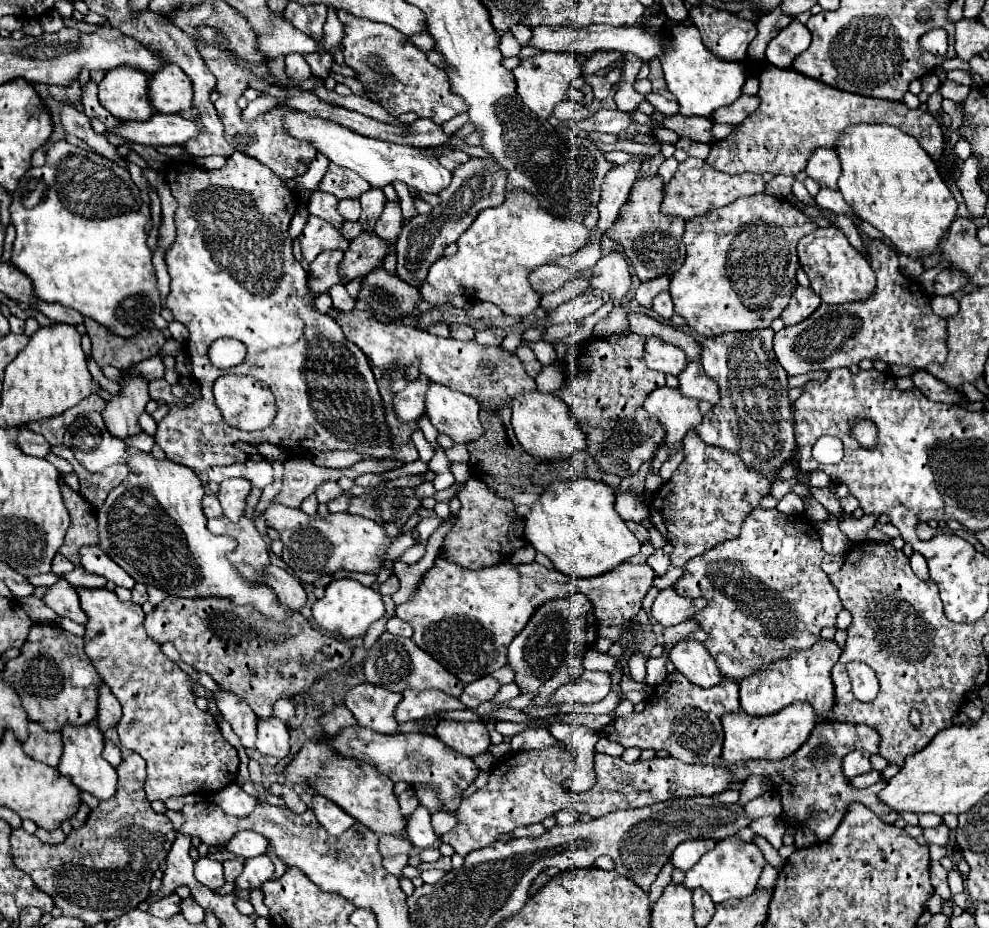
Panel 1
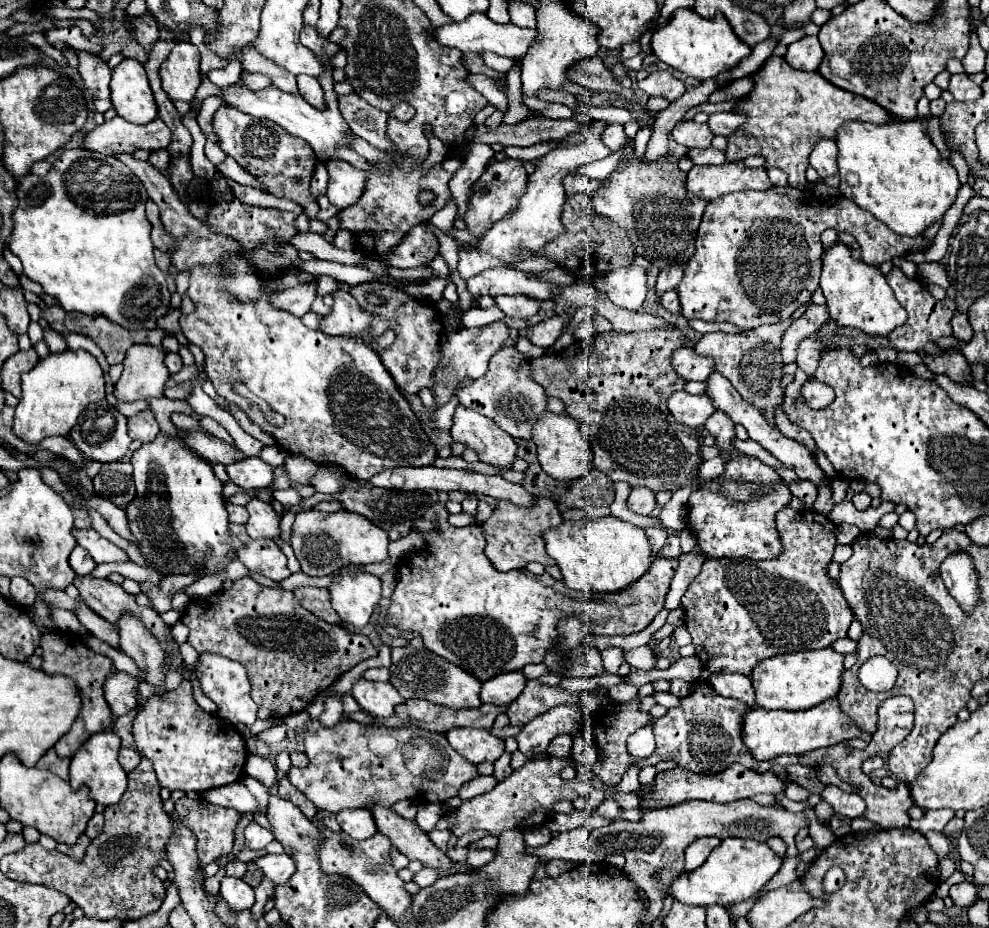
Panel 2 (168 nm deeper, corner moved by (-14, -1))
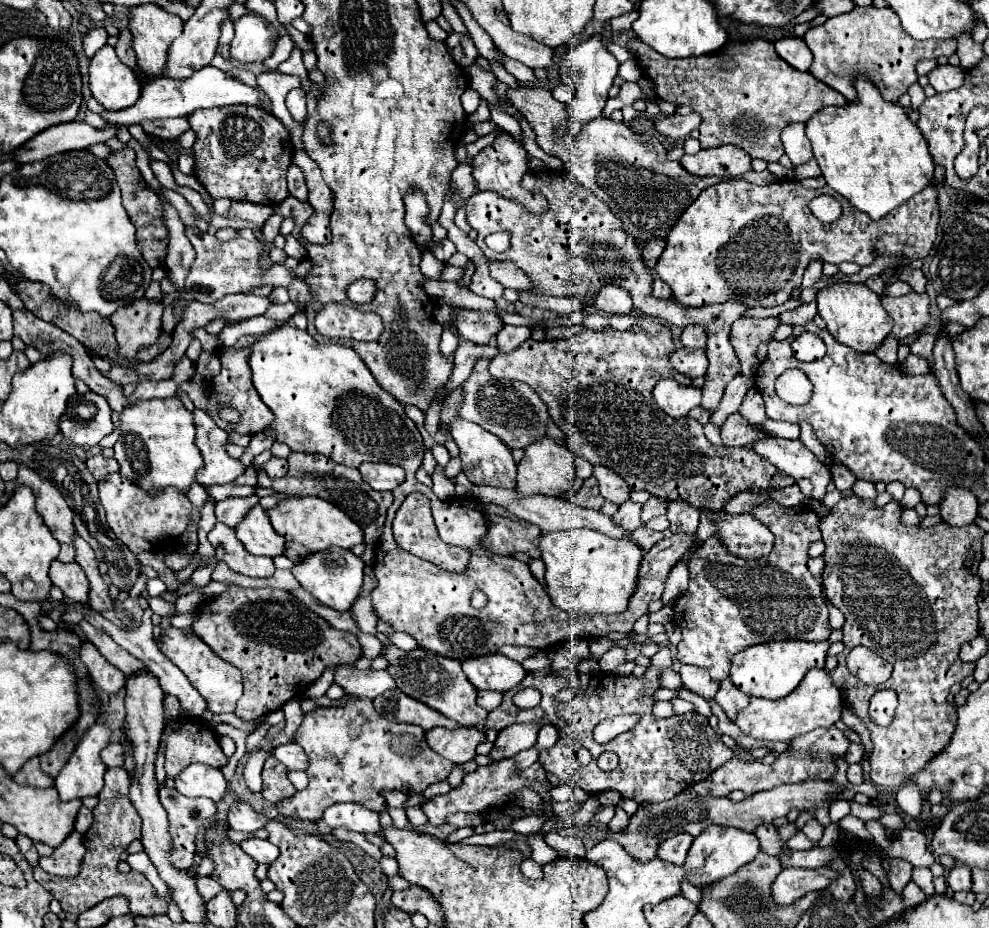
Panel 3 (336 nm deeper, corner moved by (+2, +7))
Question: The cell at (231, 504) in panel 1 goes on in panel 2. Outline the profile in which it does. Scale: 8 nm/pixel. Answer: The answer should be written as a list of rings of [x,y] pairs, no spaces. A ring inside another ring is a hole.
[[[254,498],[246,504],[246,510],[250,512],[250,520],[246,524],[250,538],[272,540],[272,542],[280,540],[280,518],[282,516],[276,514],[268,502]]]

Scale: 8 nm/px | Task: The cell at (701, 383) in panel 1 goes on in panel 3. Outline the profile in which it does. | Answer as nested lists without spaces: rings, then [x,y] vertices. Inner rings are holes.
[[[766,432],[764,438],[752,442],[752,450],[774,464],[780,472],[792,476],[804,496],[816,500],[824,498],[826,486],[832,480],[830,468],[818,462],[800,440],[786,440]]]

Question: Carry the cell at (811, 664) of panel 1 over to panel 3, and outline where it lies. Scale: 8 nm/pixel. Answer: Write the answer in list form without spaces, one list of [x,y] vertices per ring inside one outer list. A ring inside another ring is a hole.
[[[788,640],[788,642],[768,642],[758,644],[742,650],[732,658],[730,668],[730,680],[738,690],[750,690],[744,692],[748,696],[766,698],[766,700],[778,700],[788,696],[796,690],[796,686],[802,682],[808,670],[812,668],[824,668],[826,650],[830,642],[802,642],[802,640]]]

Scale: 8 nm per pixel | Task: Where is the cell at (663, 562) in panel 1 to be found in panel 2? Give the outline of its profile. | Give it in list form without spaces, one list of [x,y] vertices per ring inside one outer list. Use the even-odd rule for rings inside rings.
[[[670,534],[664,548],[656,554],[656,556],[664,556],[664,558],[678,558],[680,552],[680,536],[678,534]]]

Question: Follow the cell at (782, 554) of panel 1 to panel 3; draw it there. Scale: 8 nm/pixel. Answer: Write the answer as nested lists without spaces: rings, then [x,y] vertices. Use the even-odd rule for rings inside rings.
[[[764,502],[752,512],[760,512],[760,522],[768,526],[770,532],[776,536],[774,550],[760,560],[744,560],[728,554],[726,548],[722,548],[720,540],[716,536],[710,536],[692,554],[688,564],[690,586],[672,606],[674,608],[672,622],[682,632],[676,658],[682,664],[696,664],[706,668],[710,676],[718,682],[728,678],[732,656],[748,646],[781,640],[828,640],[832,632],[828,624],[828,608],[822,598],[820,582],[810,574],[806,566],[810,544],[820,540],[820,528],[818,528],[820,518],[808,506],[782,508],[776,502]]]

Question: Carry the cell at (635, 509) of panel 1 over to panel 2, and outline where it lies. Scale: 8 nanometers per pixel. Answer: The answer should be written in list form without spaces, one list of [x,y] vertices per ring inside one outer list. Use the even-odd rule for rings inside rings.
[[[630,488],[630,496],[628,496],[628,508],[636,514],[642,514],[642,516],[648,516],[654,506],[656,506],[656,500],[654,500],[654,492],[648,492],[648,488]]]

